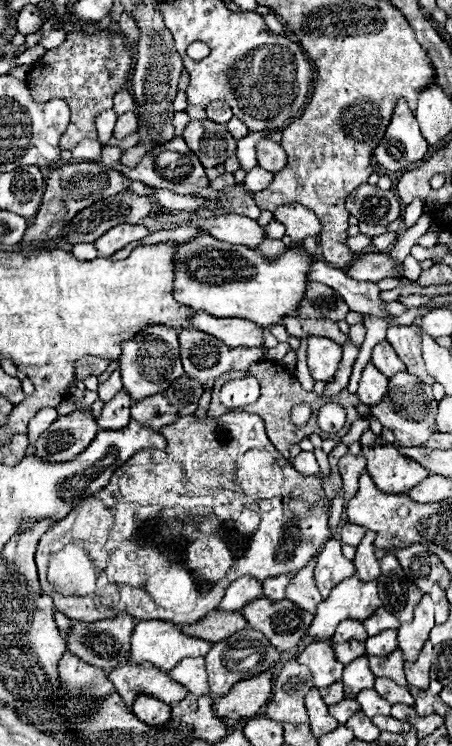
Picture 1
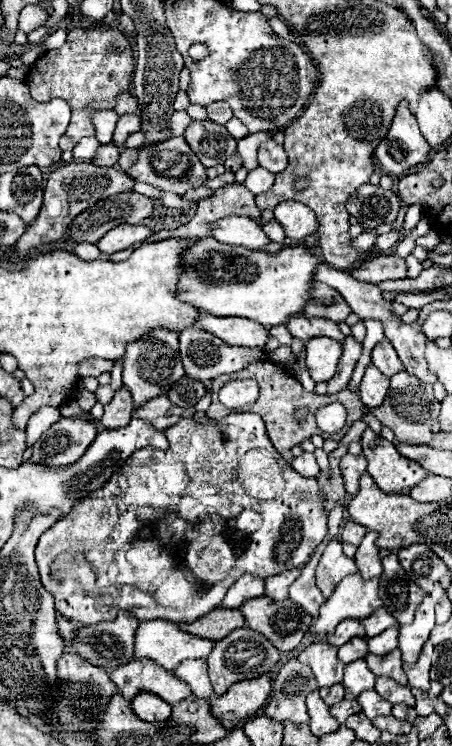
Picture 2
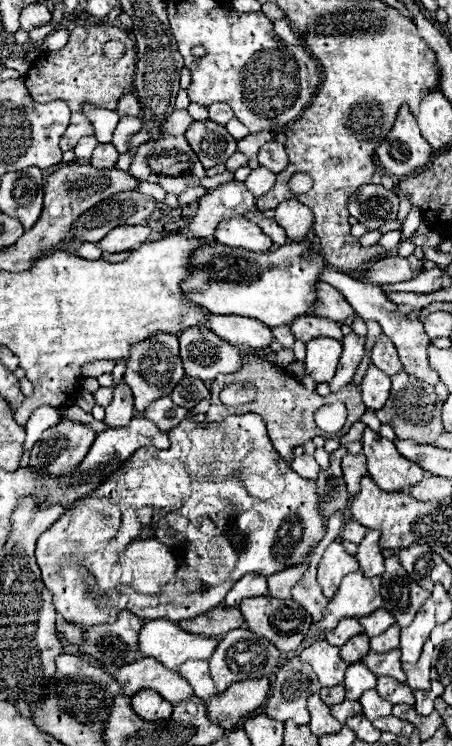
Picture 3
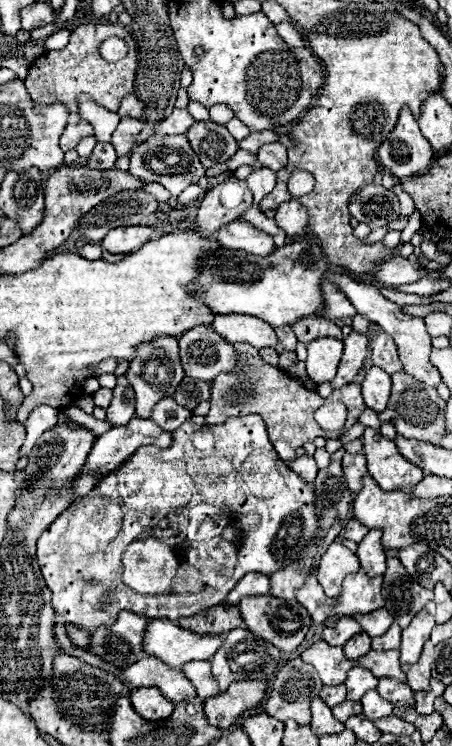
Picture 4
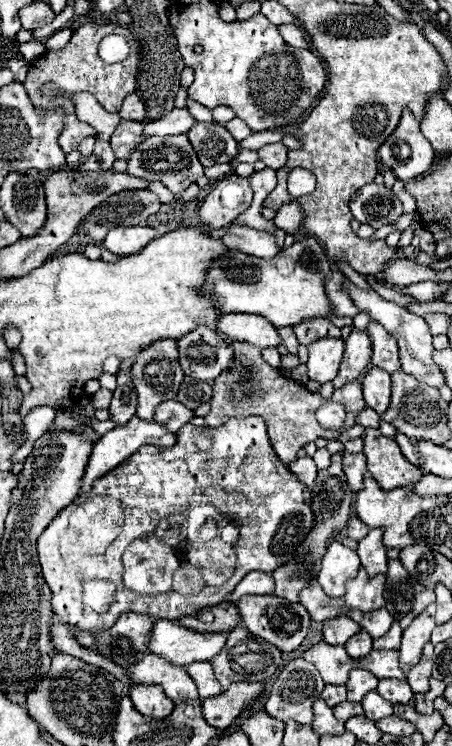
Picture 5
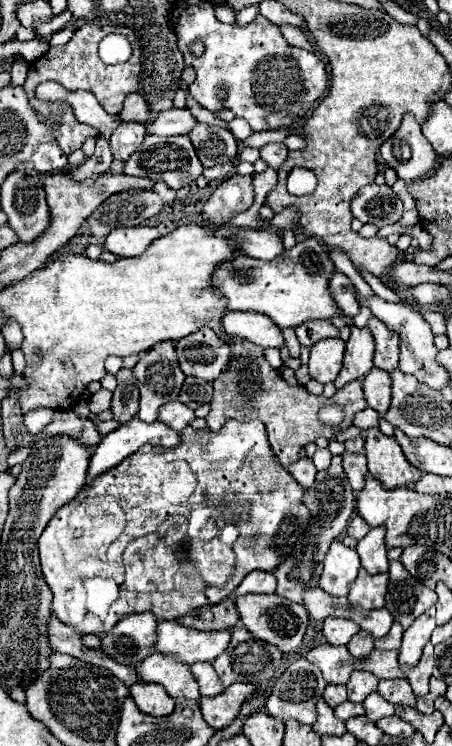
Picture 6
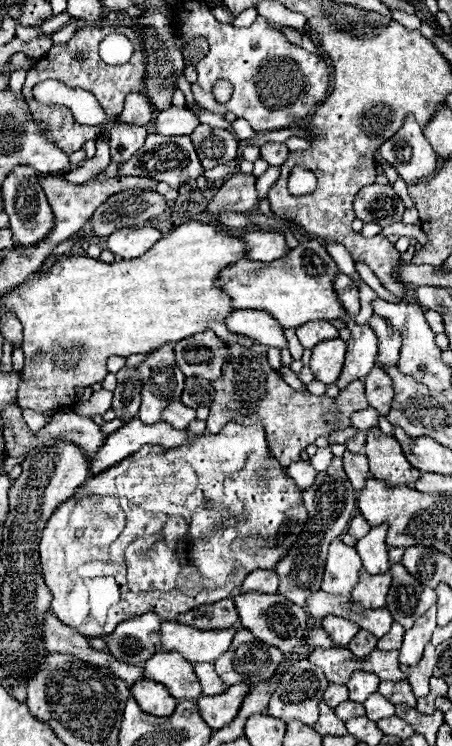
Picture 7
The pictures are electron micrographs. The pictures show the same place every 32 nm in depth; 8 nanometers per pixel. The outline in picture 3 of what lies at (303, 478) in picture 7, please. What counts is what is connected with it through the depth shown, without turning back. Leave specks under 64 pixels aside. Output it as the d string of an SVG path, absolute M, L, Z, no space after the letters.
M302 454L300 458L294 458L292 462L288 462L288 466L292 466L292 470L306 480L314 480L318 476L318 470L320 470L314 456L308 456L308 454Z

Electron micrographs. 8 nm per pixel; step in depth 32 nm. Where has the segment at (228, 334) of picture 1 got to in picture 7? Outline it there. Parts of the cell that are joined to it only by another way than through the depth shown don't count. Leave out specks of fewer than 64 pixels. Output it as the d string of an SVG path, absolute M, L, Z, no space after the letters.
M234 310L230 318L226 318L228 330L254 338L262 346L268 348L286 348L288 340L284 336L284 328L276 322L276 318L264 310Z

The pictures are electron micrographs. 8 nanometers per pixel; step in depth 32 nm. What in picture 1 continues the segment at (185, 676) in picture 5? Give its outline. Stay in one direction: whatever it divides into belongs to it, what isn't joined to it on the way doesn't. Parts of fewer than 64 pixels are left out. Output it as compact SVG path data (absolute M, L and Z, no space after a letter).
M150 662L120 666L112 670L108 678L128 706L132 706L140 694L160 698L166 704L176 704L190 694L182 684L172 680L168 672L152 666Z

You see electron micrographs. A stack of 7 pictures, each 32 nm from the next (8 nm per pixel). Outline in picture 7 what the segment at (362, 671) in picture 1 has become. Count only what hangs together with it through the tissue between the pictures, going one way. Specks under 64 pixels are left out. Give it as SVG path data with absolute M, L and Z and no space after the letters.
M358 672L350 678L348 682L348 700L350 702L364 702L370 694L374 694L378 690L380 678L376 678L376 674L368 674L368 672Z

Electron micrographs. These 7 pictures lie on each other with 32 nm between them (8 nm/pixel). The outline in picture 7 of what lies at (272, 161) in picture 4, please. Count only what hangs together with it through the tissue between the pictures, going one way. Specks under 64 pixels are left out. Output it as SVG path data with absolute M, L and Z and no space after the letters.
M266 142L262 148L260 148L260 154L262 158L270 164L270 166L282 166L288 158L288 146L286 144L276 144L276 142Z

